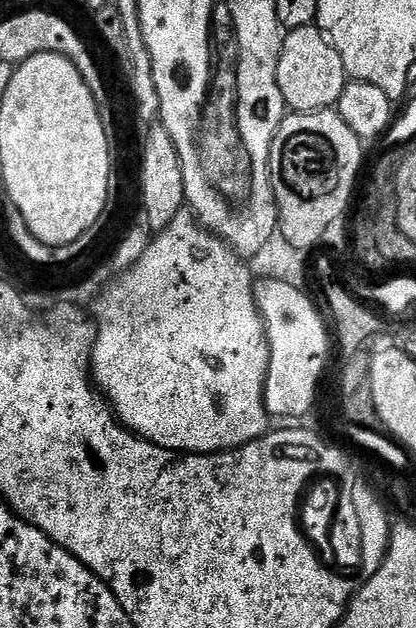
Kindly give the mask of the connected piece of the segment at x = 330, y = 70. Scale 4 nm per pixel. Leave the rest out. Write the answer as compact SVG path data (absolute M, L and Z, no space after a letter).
M318 27L298 28L287 32L277 66L277 86L283 95L283 103L292 113L321 112L338 105L341 90L349 83L341 54Z

